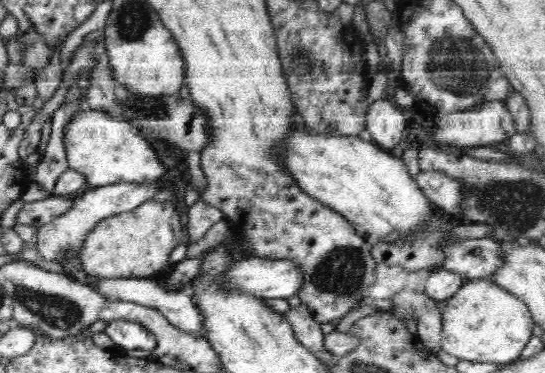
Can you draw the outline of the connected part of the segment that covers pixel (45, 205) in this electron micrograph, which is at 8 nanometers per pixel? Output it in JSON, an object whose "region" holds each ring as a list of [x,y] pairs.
{"region":[[[48,196],[42,201],[24,203],[16,217],[16,224],[28,226],[42,225],[48,223],[56,215],[60,215],[74,203],[74,196]]]}

